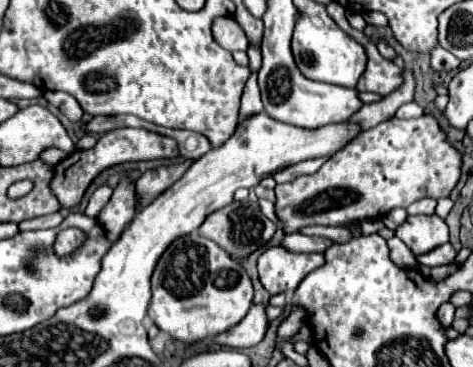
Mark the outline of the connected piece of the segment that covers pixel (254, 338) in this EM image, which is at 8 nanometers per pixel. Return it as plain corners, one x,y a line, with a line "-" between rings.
253,304
247,316
243,318
243,322
219,334
215,342
231,348
251,348
261,342
263,334
267,332
267,326
269,326
269,318
265,314
265,304

